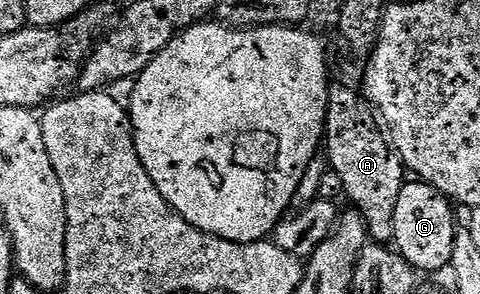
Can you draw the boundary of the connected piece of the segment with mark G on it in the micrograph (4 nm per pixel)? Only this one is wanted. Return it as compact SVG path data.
M407 182L400 190L400 202L396 202L396 230L393 243L396 251L419 273L431 274L450 266L454 249L454 212L451 201L425 182Z

